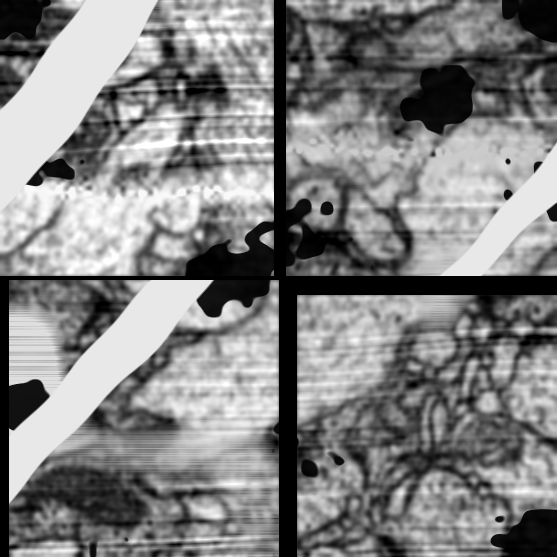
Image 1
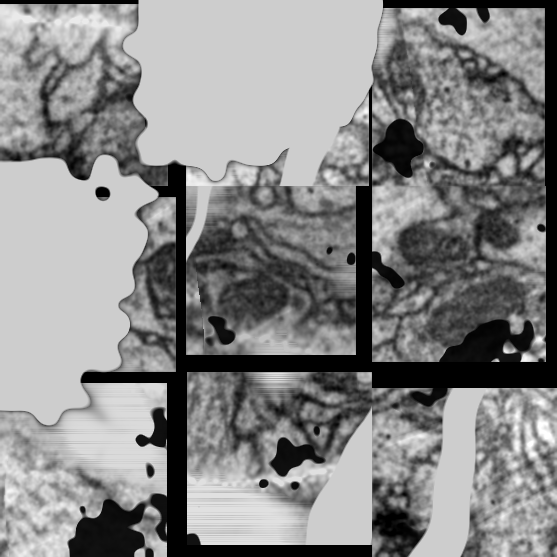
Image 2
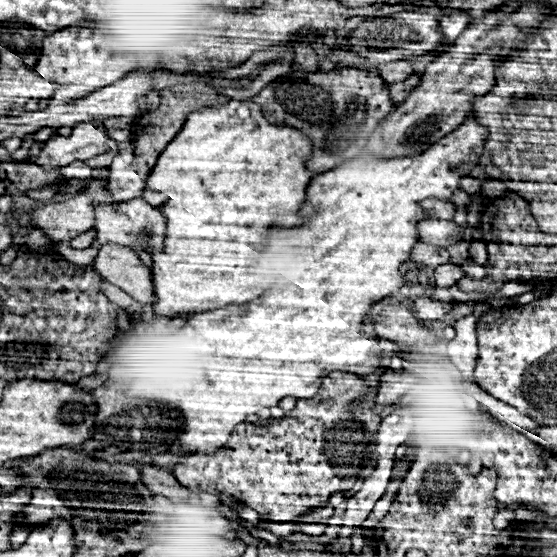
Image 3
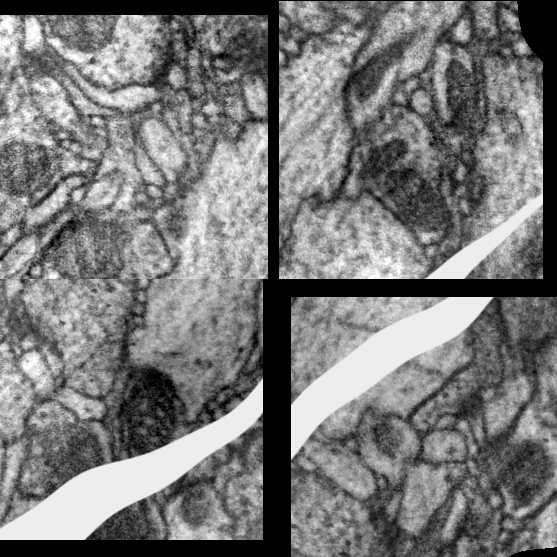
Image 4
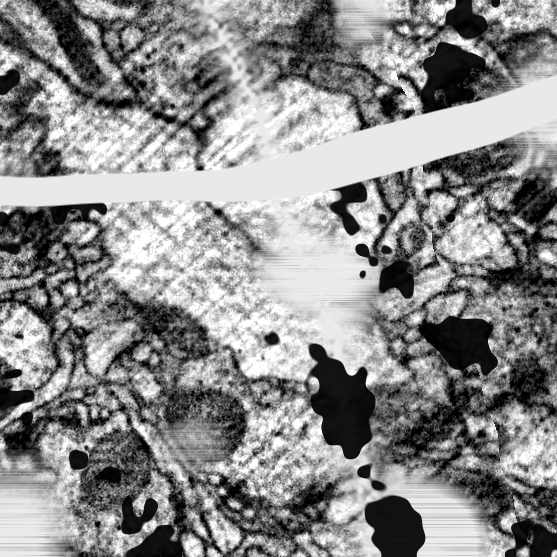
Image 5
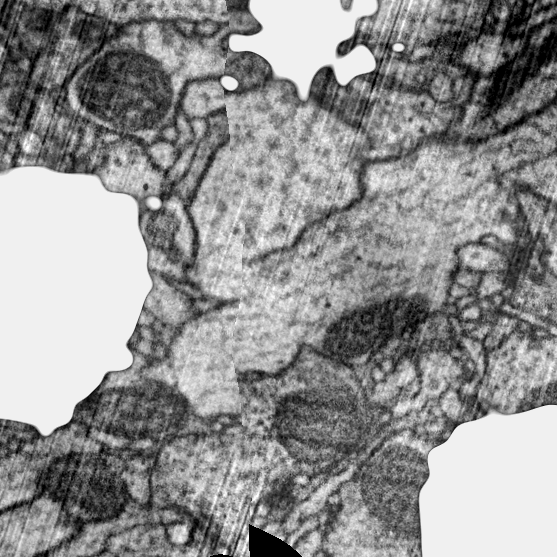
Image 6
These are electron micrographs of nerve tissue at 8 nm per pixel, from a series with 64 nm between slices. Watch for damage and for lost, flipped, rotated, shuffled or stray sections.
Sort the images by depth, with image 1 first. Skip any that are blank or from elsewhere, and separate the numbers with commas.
1, 2, 3, 4, 5, 6

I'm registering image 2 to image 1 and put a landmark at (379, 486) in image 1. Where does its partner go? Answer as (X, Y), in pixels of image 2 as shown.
(387, 89)

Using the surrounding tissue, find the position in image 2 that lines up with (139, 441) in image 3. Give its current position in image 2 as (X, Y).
(429, 259)

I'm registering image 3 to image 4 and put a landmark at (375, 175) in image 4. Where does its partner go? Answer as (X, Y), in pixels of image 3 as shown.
(335, 134)

